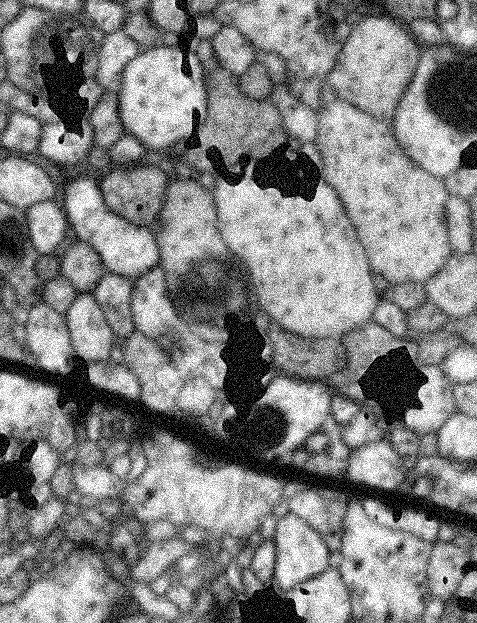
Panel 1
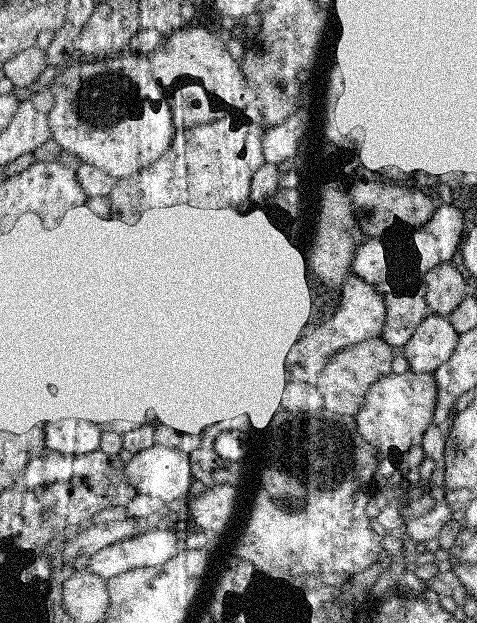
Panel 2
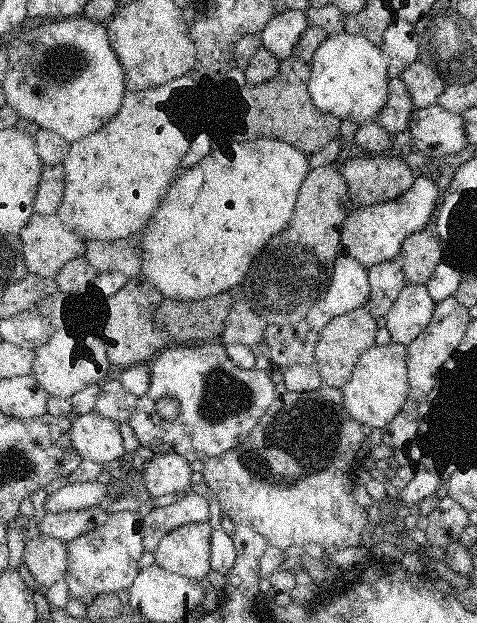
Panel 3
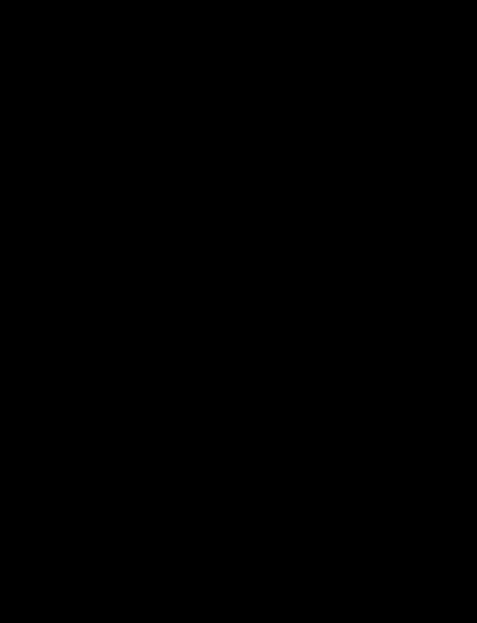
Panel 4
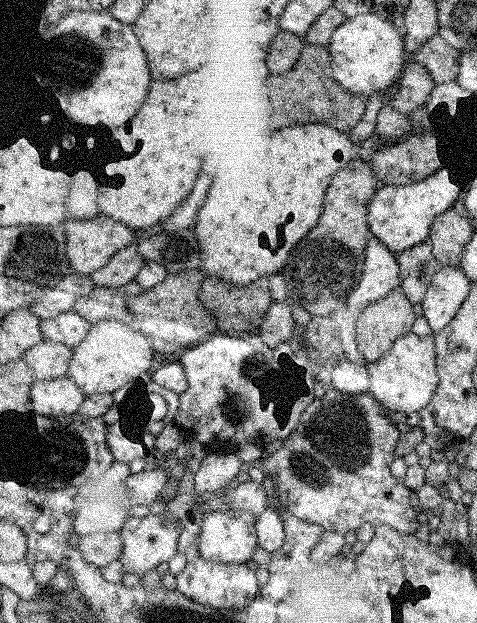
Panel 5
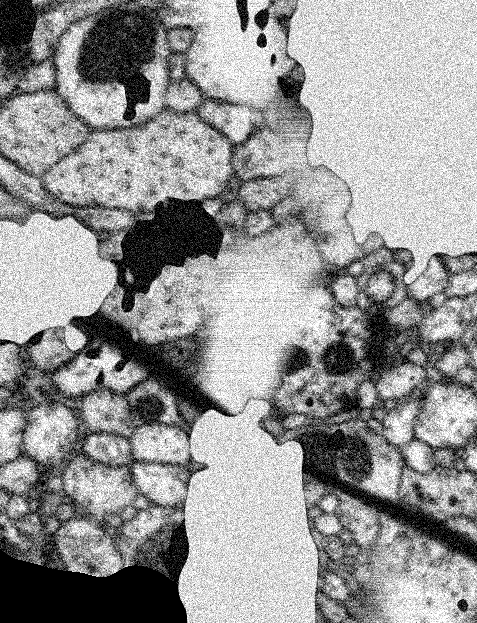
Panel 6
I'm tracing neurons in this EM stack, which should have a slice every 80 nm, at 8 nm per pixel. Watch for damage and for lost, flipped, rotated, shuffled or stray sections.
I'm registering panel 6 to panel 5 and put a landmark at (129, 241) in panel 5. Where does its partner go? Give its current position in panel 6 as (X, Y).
(244, 185)

